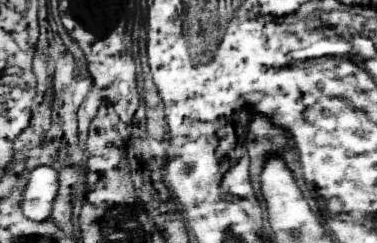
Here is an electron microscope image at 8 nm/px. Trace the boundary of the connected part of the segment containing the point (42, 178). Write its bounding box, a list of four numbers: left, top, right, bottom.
[22,166,58,222]

